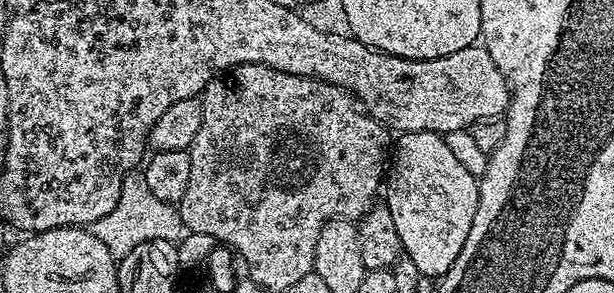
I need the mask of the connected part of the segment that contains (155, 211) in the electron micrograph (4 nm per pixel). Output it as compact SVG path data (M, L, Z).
M134 172L123 180L123 188L119 196L119 204L107 212L97 222L92 223L91 229L103 244L113 253L113 257L120 260L131 252L131 248L139 248L139 244L147 244L151 240L167 240L176 243L182 237L180 209L172 202L164 202L147 188L144 173Z

